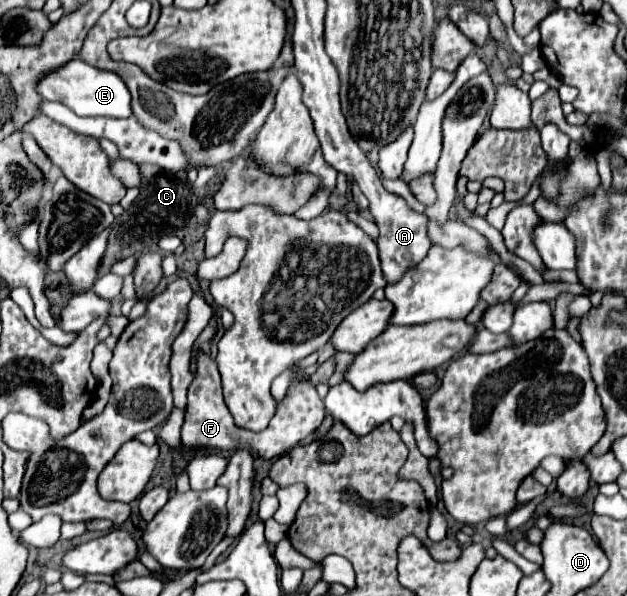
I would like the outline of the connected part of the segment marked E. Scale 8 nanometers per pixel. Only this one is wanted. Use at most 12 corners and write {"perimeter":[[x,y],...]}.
{"perimeter":[[82,59],[38,83],[80,117],[132,115],[122,77]]}

